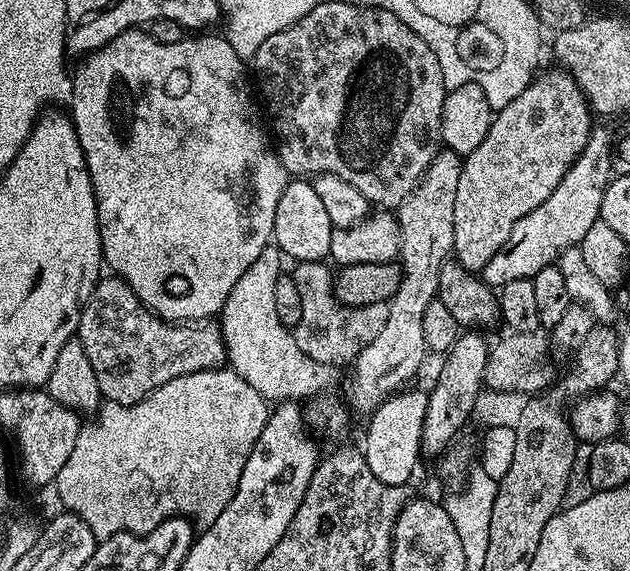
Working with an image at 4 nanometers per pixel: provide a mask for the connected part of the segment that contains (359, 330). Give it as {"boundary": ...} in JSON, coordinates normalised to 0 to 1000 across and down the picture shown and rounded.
{"boundary":[[[478,455],[468,464],[470,476],[462,478],[463,490],[473,501],[473,515],[479,515],[479,557],[470,567],[467,587],[473,606],[479,606],[479,613],[486,620],[492,620],[492,627],[498,627],[498,634],[529,641],[557,639],[567,620],[583,602],[594,599],[594,592],[600,592],[600,578],[606,578],[616,555],[616,534],[587,532],[573,539],[551,539],[549,534],[538,532],[527,513],[529,471],[521,471],[517,464],[519,461],[505,455]]]}

